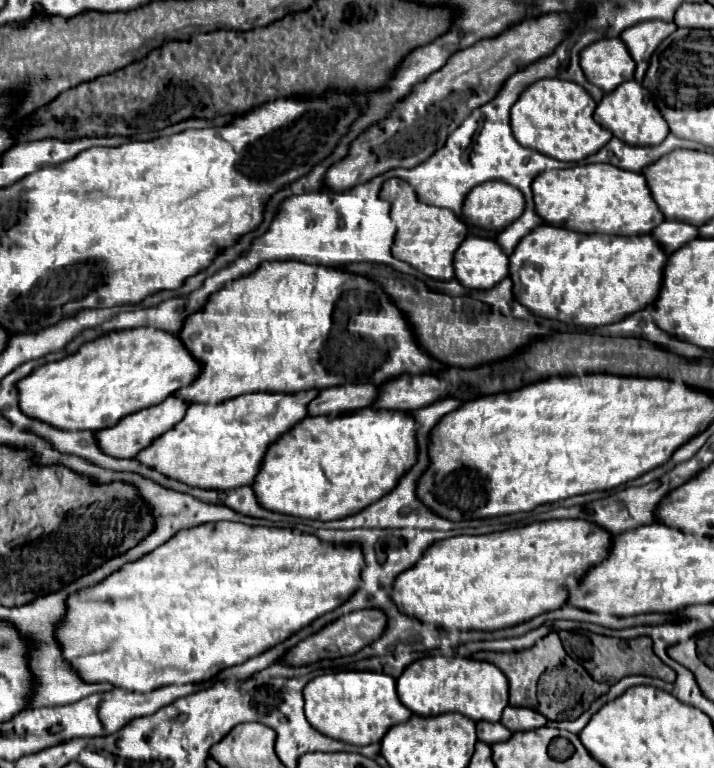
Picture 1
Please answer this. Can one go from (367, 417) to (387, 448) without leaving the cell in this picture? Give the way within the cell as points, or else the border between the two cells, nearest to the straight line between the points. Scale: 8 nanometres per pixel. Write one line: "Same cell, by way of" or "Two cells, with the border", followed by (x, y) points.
Same cell, by way of (365, 428), (381, 449)

